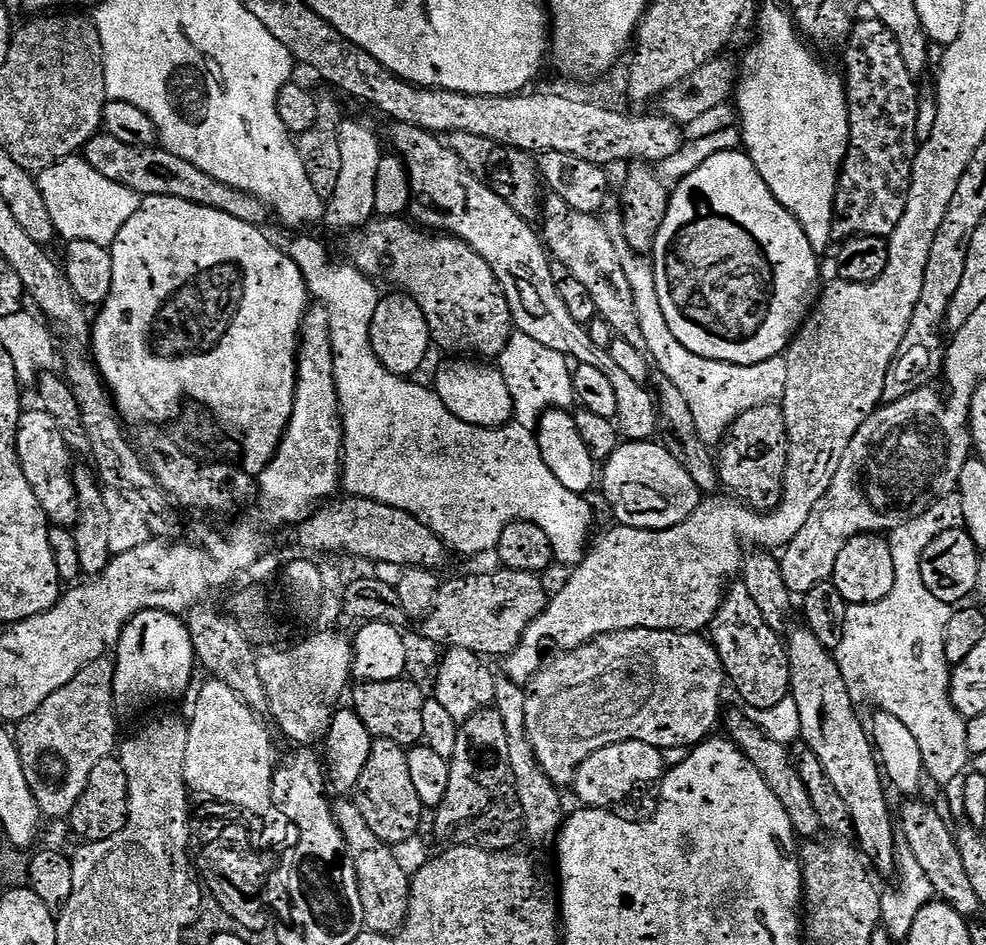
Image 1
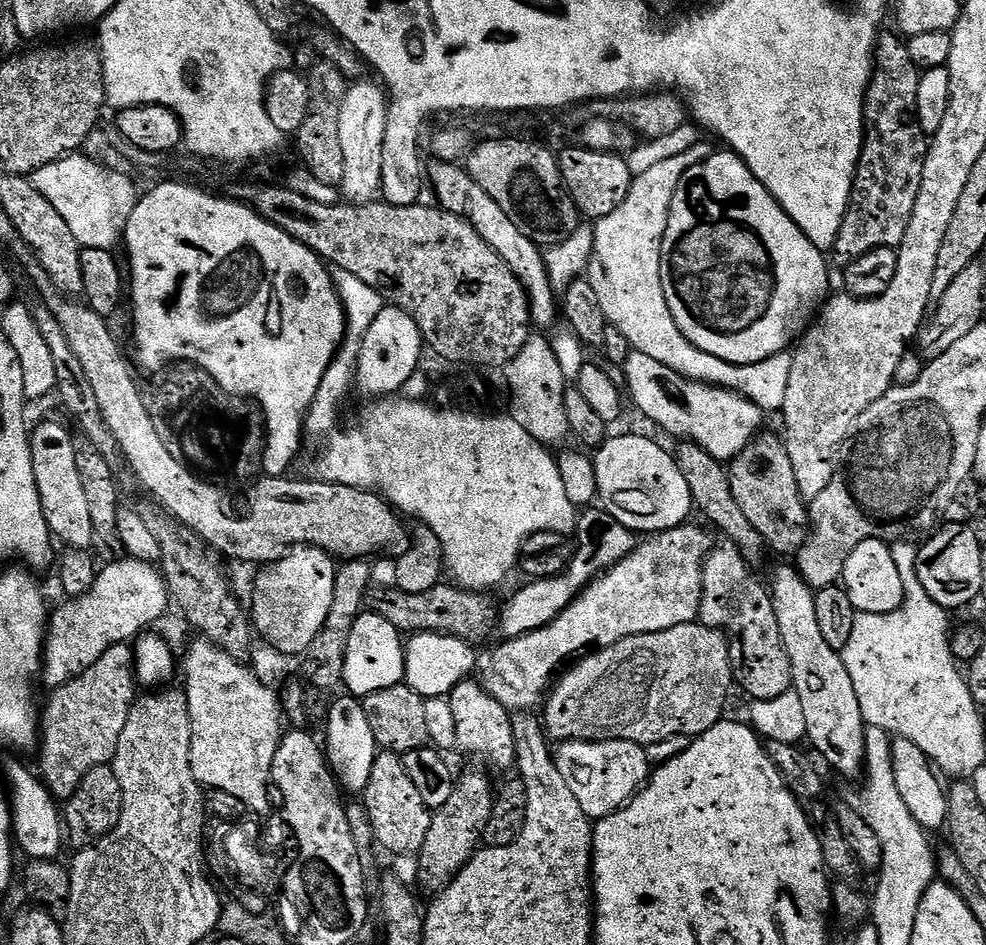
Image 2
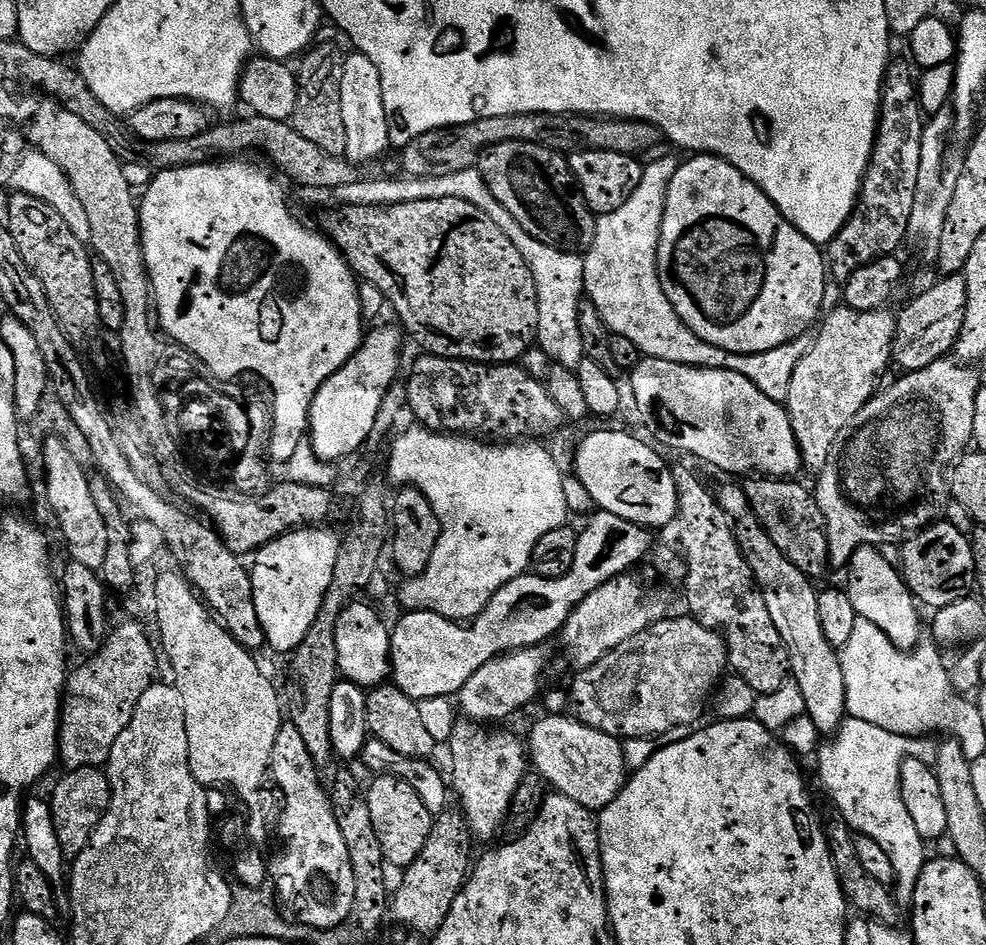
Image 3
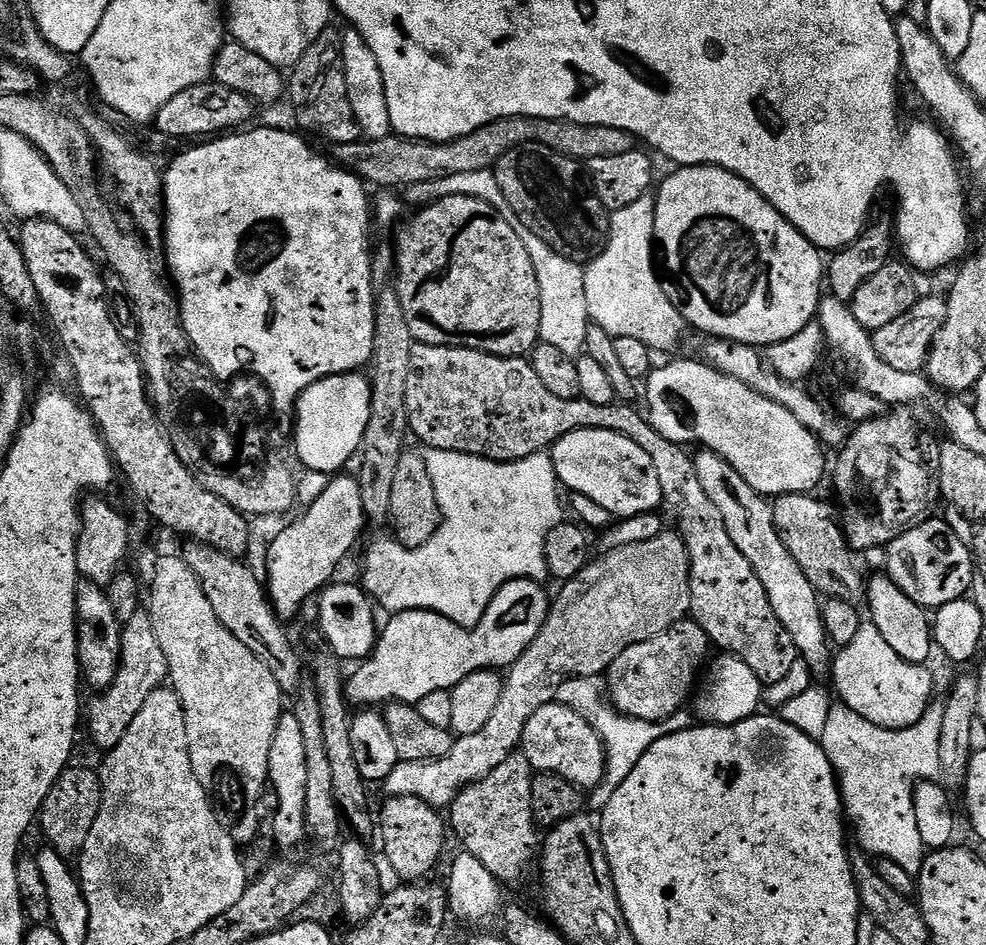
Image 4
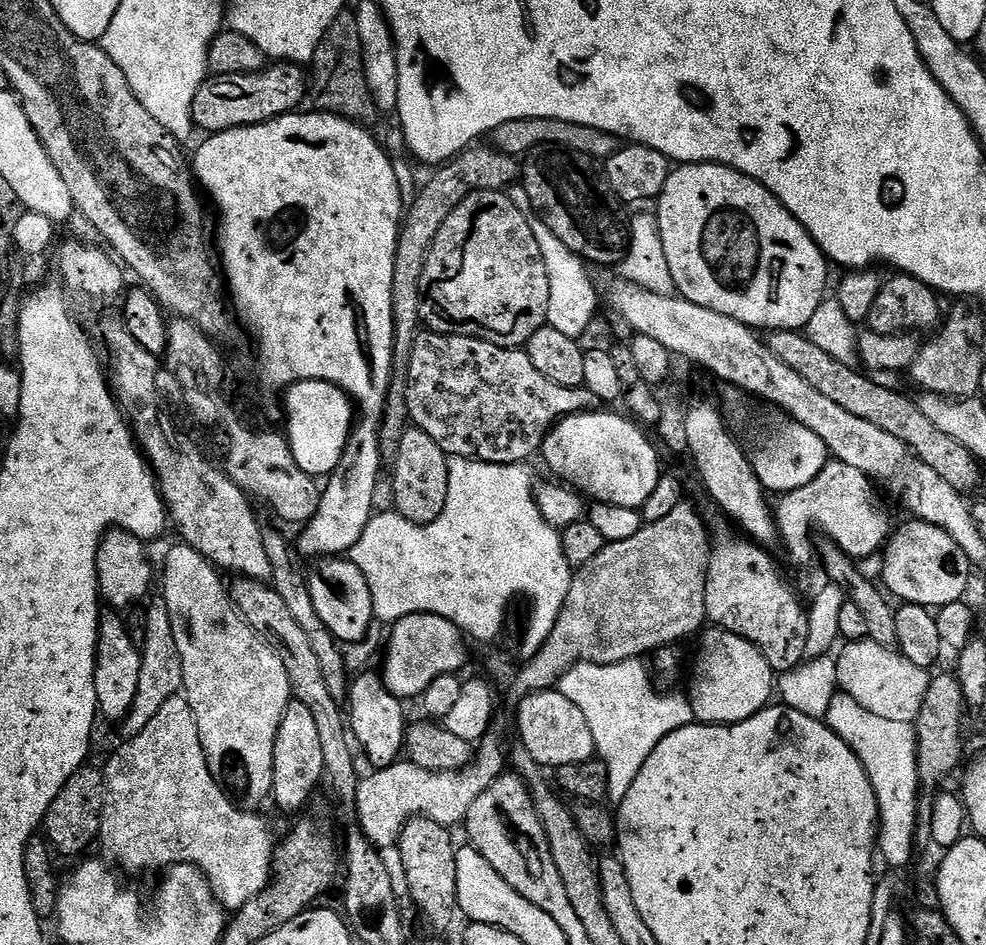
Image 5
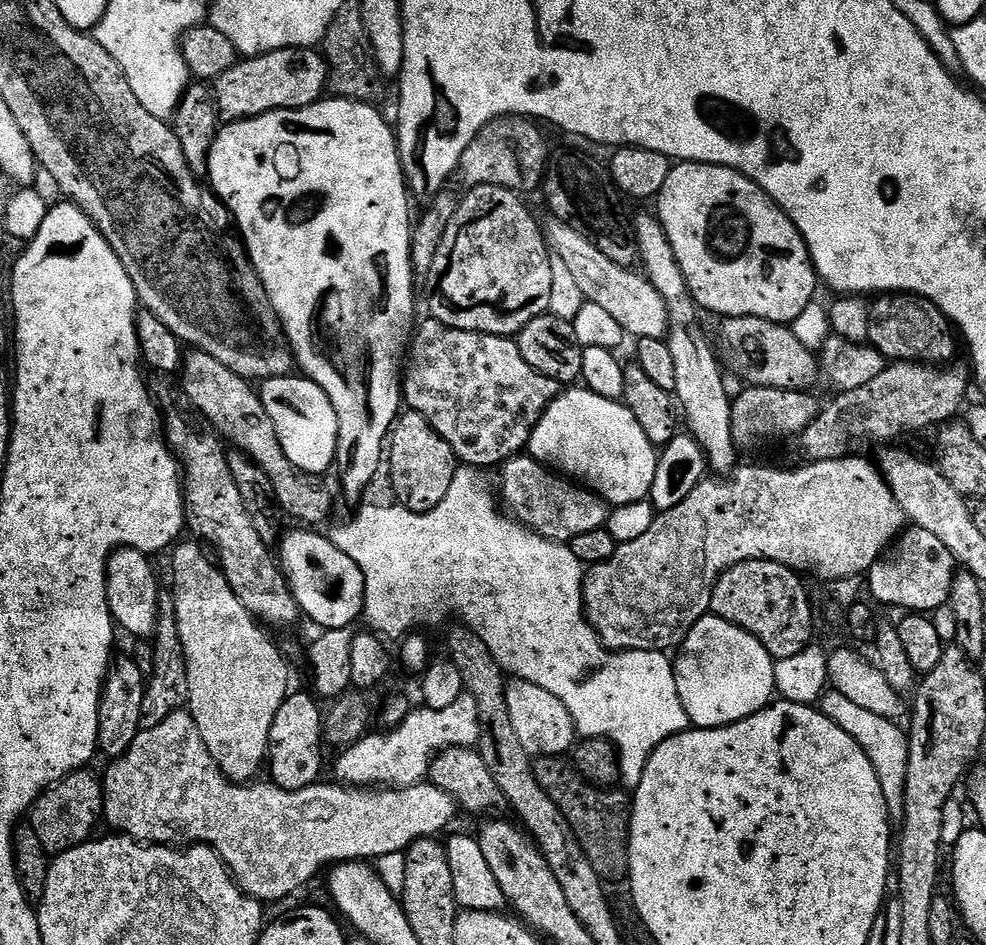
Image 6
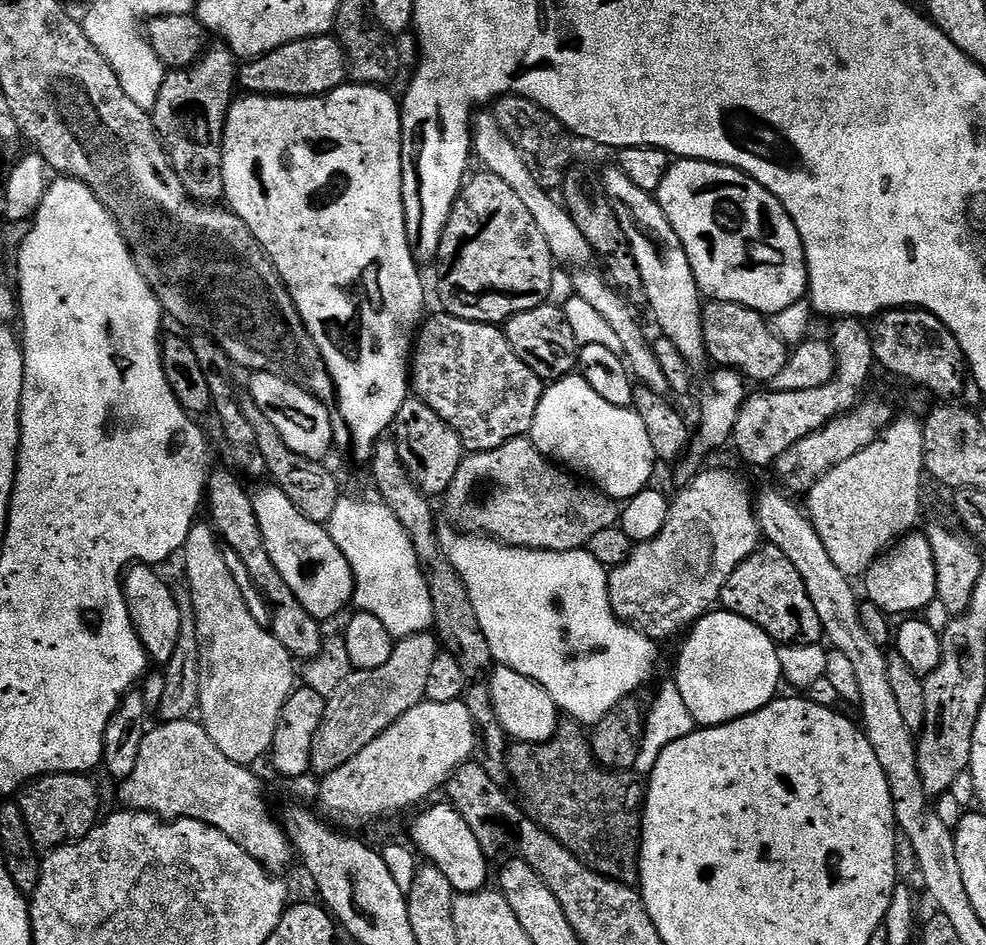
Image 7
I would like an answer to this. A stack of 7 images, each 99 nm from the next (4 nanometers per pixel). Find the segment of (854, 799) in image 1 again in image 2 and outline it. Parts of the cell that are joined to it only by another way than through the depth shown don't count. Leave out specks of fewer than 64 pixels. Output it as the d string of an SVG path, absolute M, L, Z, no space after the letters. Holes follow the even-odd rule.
M791 563L781 564L784 565L772 572L770 591L774 614L778 618L778 630L790 658L792 688L802 702L806 718L806 740L816 747L815 755L820 755L834 771L841 772L844 776L859 777L865 767L866 725L858 706L858 694L854 694L854 682L850 682L850 676L846 674L843 655L831 649L829 643L822 638L817 615L814 614L816 592Z

